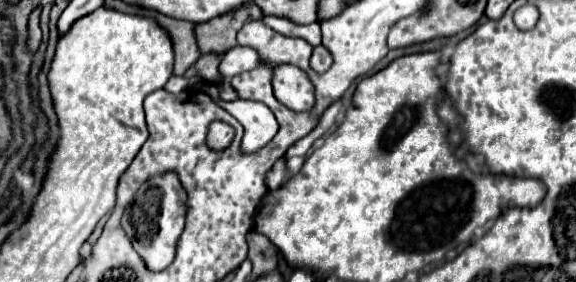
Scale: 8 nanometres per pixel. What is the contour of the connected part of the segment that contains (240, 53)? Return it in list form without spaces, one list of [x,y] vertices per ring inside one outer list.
[[[236,45],[236,47],[232,47],[232,49],[228,49],[224,53],[222,63],[220,63],[220,73],[228,81],[234,75],[244,73],[244,71],[252,71],[252,69],[256,69],[260,65],[262,65],[262,59],[260,59],[258,51],[254,51],[252,47]]]

